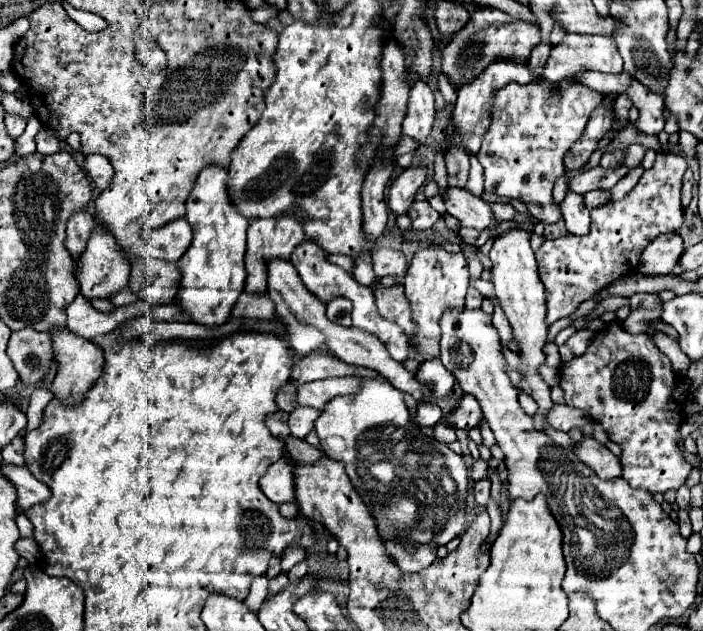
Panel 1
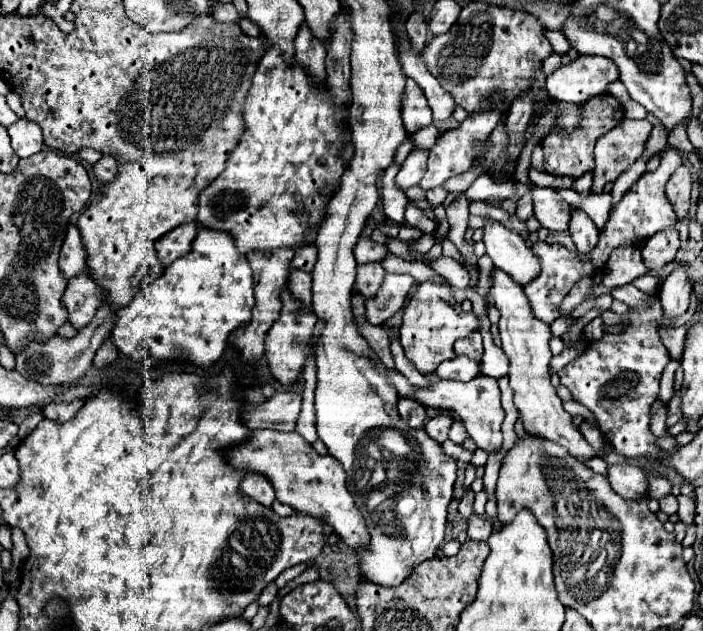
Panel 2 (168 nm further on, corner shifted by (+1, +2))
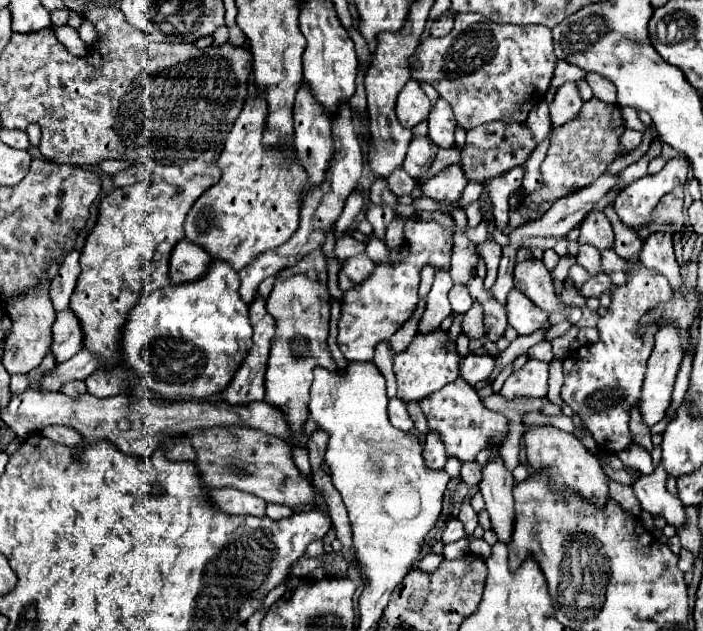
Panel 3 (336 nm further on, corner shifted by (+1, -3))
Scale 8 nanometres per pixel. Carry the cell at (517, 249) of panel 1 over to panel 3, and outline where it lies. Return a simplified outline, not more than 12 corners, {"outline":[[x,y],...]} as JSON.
{"outline":[[551,425],[523,433],[529,465],[597,507],[607,477],[573,433]]}

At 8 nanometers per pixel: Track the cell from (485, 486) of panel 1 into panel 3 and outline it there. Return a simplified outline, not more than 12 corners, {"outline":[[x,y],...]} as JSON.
{"outline":[[457,517],[447,521],[441,541],[453,543],[465,537],[465,527]]}

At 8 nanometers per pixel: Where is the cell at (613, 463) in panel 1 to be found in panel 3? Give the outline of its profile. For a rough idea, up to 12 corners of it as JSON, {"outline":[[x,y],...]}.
{"outline":[[661,462],[631,487],[643,511],[681,527],[685,511]]}

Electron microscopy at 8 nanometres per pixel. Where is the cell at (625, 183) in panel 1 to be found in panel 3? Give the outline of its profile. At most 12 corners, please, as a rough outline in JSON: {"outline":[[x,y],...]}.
{"outline":[[613,249],[601,253],[601,269],[627,273],[627,261]]}

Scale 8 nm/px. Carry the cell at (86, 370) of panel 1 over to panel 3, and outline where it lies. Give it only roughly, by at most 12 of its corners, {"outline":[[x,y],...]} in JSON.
{"outline":[[49,425],[41,431],[45,437],[77,447],[83,437],[67,425]]}

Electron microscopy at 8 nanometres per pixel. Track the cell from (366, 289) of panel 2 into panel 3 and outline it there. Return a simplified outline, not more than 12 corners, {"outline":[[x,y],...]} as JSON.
{"outline":[[367,255],[341,263],[339,287],[347,291],[375,269]]}

